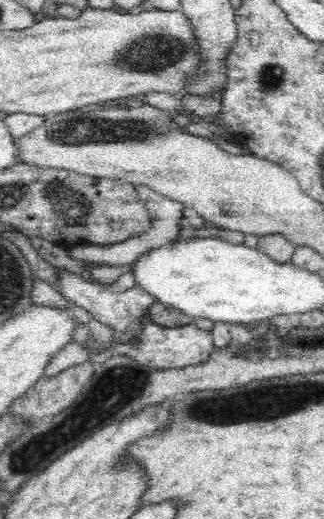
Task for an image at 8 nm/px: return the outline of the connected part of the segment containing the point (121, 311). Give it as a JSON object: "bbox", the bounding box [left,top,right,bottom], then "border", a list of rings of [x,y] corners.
{"bbox":[56,268,157,344],"border":[[[61,268],[57,271],[56,288],[70,302],[74,302],[77,306],[86,309],[94,319],[97,319],[100,323],[110,325],[114,344],[137,339],[141,334],[142,320],[146,315],[145,310],[157,302],[152,294],[144,292],[142,286],[138,286],[138,284],[124,292],[113,293],[106,290],[104,284],[96,283],[92,279],[84,280],[80,274]]]}

